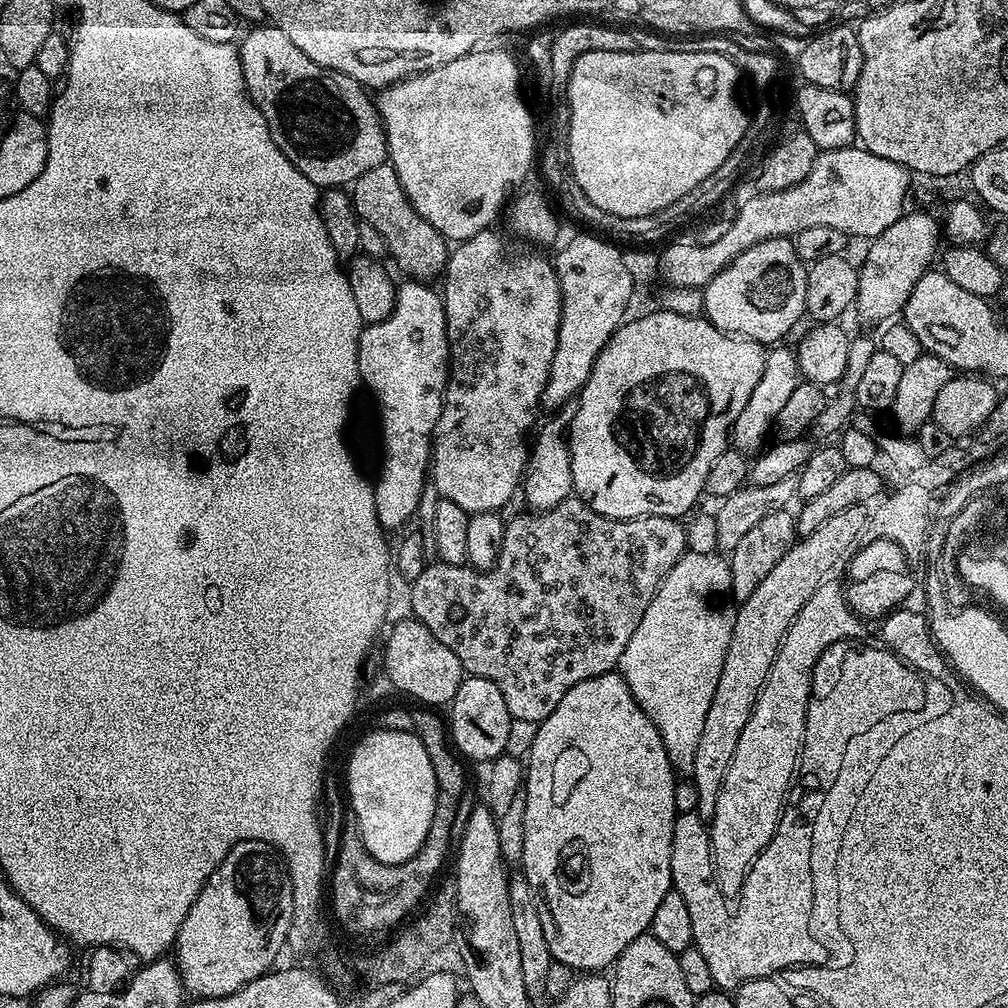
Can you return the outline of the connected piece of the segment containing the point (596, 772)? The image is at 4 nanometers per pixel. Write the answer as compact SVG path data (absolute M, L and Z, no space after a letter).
M616 670L602 674L598 678L586 678L586 682L578 682L578 686L566 690L566 698L562 698L562 702L554 706L552 713L540 721L535 732L536 737L532 740L532 749L528 752L528 760L526 759L526 775L522 785L526 802L526 842L520 859L522 875L536 892L538 914L542 918L546 946L550 946L553 961L564 964L580 974L596 974L604 970L600 968L611 969L622 954L622 950L626 950L626 946L630 946L634 938L645 935L651 929L654 913L658 911L662 898L666 898L666 894L673 891L670 854L674 838L674 822L678 815L678 807L676 808L678 776L672 771L670 758L666 758L666 746L662 746L662 738L654 722L646 718L646 714L640 709L626 682Z

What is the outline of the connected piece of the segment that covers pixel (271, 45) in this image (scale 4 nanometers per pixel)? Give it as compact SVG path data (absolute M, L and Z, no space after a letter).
M256 26L248 31L243 33L238 44L244 84L248 87L248 97L258 106L262 118L266 118L266 126L270 130L270 138L274 138L274 146L278 146L278 150L282 150L282 154L286 154L286 158L290 158L290 162L294 162L294 166L299 172L306 174L306 178L310 178L310 182L314 182L316 187L321 190L344 188L352 185L358 178L362 178L362 174L366 174L366 170L374 170L374 166L387 161L388 143L384 137L384 123L380 120L380 112L376 108L376 101L365 85L360 84L346 74L318 66L318 62L306 58L306 54L302 54L302 50L298 50L298 46L294 46L294 42L290 42L290 38L286 38L286 34L282 34L282 30L278 27Z

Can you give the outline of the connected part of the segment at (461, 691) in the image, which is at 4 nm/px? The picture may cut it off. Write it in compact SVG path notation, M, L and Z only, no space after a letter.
M465 675L463 682L460 683L454 694L450 711L452 711L452 720L450 716L450 740L455 751L465 761L485 760L485 762L491 762L509 751L508 739L512 736L514 721L510 710L506 710L506 698L502 698L502 690L498 690L498 686L494 686L494 682L490 682L486 678Z

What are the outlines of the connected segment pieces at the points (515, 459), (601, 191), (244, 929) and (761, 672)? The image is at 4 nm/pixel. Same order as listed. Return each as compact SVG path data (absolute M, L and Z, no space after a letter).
M485 230L474 234L468 240L461 240L449 251L448 263L444 266L442 273L442 281L444 280L444 288L442 287L442 299L444 301L444 313L446 314L446 330L448 331L448 359L450 361L450 367L448 369L448 385L444 387L444 405L442 406L442 414L438 418L436 423L436 429L432 431L432 459L430 461L430 483L437 487L437 494L441 500L449 500L454 502L454 506L462 506L462 510L466 513L473 512L494 512L503 509L503 504L511 498L512 495L517 495L518 489L522 484L522 477L524 475L524 469L528 467L528 453L530 451L529 437L524 437L528 431L533 431L536 420L536 408L541 407L540 399L544 393L544 387L548 381L548 374L550 372L550 362L554 362L554 350L558 346L558 338L560 337L560 283L556 277L556 270L551 259L548 260L544 256L539 256L539 251L528 250L532 252L519 252L516 248L508 248L508 244L502 237L496 233L496 230Z
M637 50L626 53L586 53L579 57L574 62L572 73L569 76L567 103L569 106L569 166L572 168L574 178L582 188L582 194L586 194L586 198L590 198L590 202L598 210L609 212L615 216L638 218L639 216L649 216L678 202L686 194L690 194L690 190L694 190L699 184L706 182L706 178L710 178L710 174L714 174L714 170L718 170L718 166L722 166L722 162L726 162L726 158L730 158L734 146L738 146L739 140L750 123L749 117L747 115L744 117L744 108L740 105L739 98L736 97L736 75L738 75L736 64L722 53Z
M243 840L242 842L238 842L228 851L226 858L222 858L222 862L216 867L214 874L210 874L206 886L202 886L198 898L194 898L194 902L190 906L190 914L186 914L186 918L176 935L176 943L174 945L176 956L174 955L174 963L176 969L180 972L180 980L184 983L185 993L202 1000L222 998L223 996L229 996L238 990L242 990L242 986L246 986L250 982L257 980L258 977L263 976L265 972L269 971L277 963L275 960L279 958L280 951L285 951L293 915L292 881L276 849L272 848L269 844L263 844L257 840Z
M859 504L850 506L850 510L842 510L842 514L834 514L834 518L826 518L826 522L818 526L814 534L797 539L770 574L755 587L754 594L735 609L726 662L722 662L718 690L714 690L706 723L702 726L702 739L698 741L690 777L690 783L696 787L695 811L705 822L711 821L714 806L718 806L718 790L722 790L726 770L730 770L738 738L742 738L742 730L746 730L746 722L750 722L750 714L770 674L770 666L774 666L776 652L788 627L794 622L798 610L810 602L810 594L814 594L814 590L829 579L828 571L856 548L865 515L865 505Z

